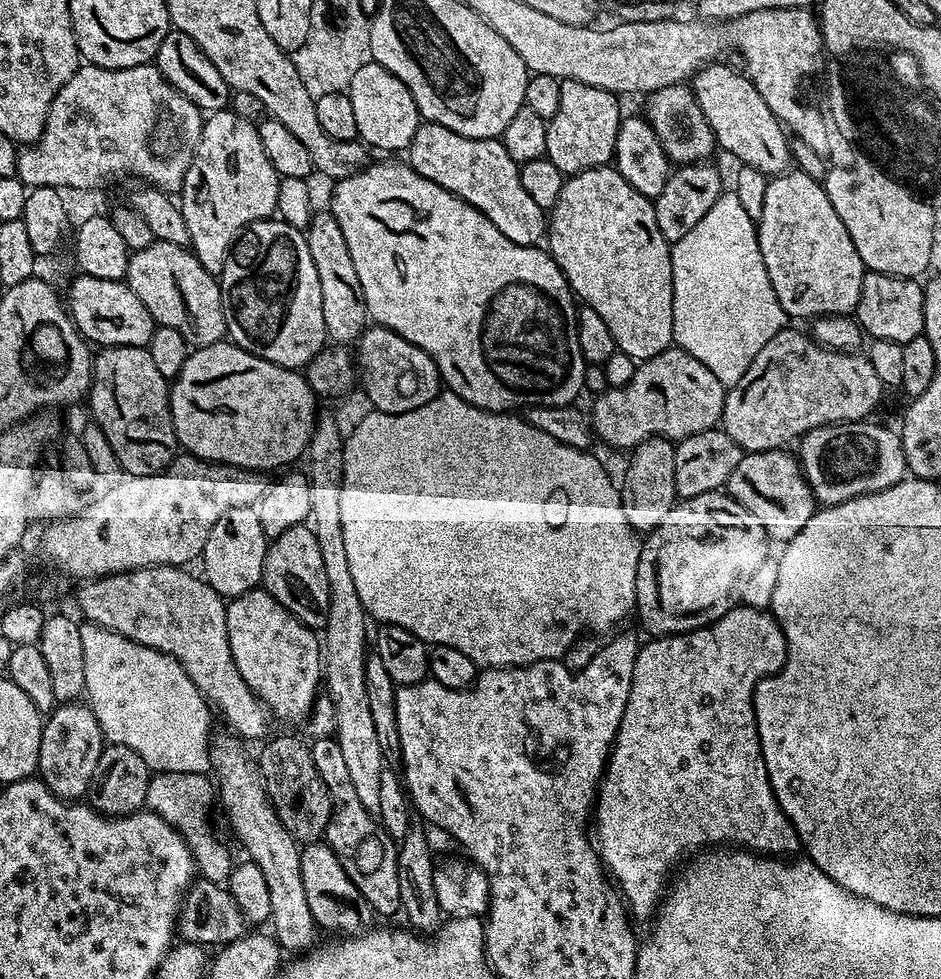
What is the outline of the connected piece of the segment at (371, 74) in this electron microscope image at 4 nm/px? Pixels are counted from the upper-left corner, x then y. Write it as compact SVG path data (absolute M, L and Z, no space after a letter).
M371 62L358 70L348 86L347 93L350 106L354 106L354 119L358 121L358 137L369 149L381 148L384 154L396 154L399 148L400 151L407 149L408 143L421 126L422 117L420 111L416 109L410 90L398 77L390 74L390 70L386 70L382 65Z

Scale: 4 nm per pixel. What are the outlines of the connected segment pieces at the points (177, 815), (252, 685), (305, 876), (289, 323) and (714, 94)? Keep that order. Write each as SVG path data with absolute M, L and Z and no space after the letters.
M177 772L155 773L147 791L146 806L159 814L181 836L185 838L192 855L196 858L199 875L215 884L227 883L234 867L234 859L226 845L212 834L210 828L210 804L214 802L214 786L205 773L178 774Z
M253 590L244 592L241 596L235 597L227 605L228 613L226 614L226 626L228 627L228 641L230 642L230 654L234 654L234 666L238 666L238 674L242 674L242 678L246 682L246 686L256 697L268 708L269 713L273 717L276 716L280 720L300 720L303 721L305 717L312 711L313 704L318 699L318 693L322 688L322 644L318 639L317 633L313 629L305 626L297 616L291 616L285 608L276 601L269 592L263 590Z
M313 842L303 845L300 861L302 862L302 886L305 887L306 902L314 915L317 927L332 931L332 934L363 935L376 920L375 912L362 897L361 891L350 882L346 870L338 862L332 847L326 842Z
M279 218L256 220L249 224L228 253L224 269L218 277L220 297L231 343L271 364L300 370L325 347L322 322L322 286L318 286L318 270L310 258L307 235Z
M713 62L692 77L690 87L702 106L702 114L706 114L706 122L710 122L717 145L740 160L736 162L745 168L756 168L769 178L793 167L789 133L743 71L735 72L724 62Z

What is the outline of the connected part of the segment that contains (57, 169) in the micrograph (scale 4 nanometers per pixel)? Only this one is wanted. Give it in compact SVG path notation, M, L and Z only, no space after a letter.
M149 62L129 68L99 68L97 64L85 63L72 75L70 82L66 82L66 86L62 86L62 90L58 90L48 111L43 134L36 143L27 145L19 153L15 175L19 176L20 181L29 189L58 188L61 190L67 190L68 187L96 188L99 184L106 183L107 180L124 180L127 176L141 176L144 179L141 181L145 185L158 188L161 192L176 194L184 184L186 170L190 170L192 165L194 150L198 146L198 138L204 129L204 122L205 117L202 115L202 109L194 102L190 102L190 98L186 98L173 84L170 84L155 63Z

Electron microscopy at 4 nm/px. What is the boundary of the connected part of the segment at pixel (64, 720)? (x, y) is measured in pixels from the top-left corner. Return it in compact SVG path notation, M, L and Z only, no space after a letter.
M80 702L63 703L54 708L45 721L42 742L39 744L39 777L60 799L79 801L91 791L98 758L102 758L104 747L106 741L91 707Z

